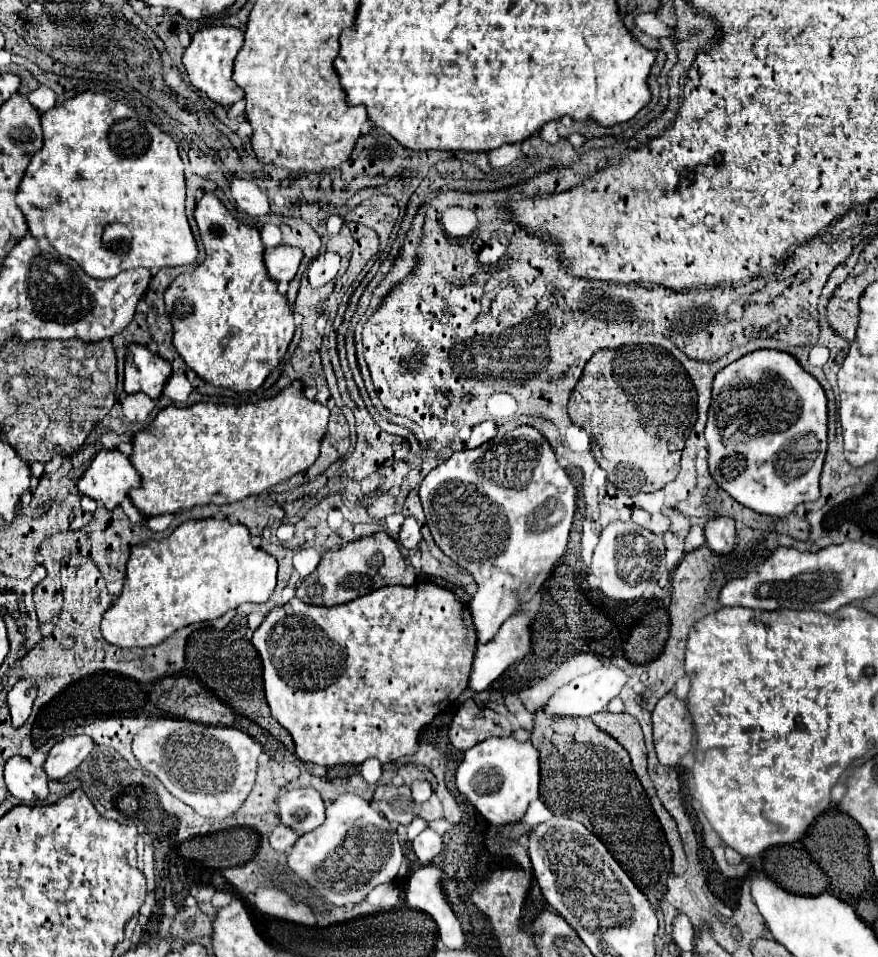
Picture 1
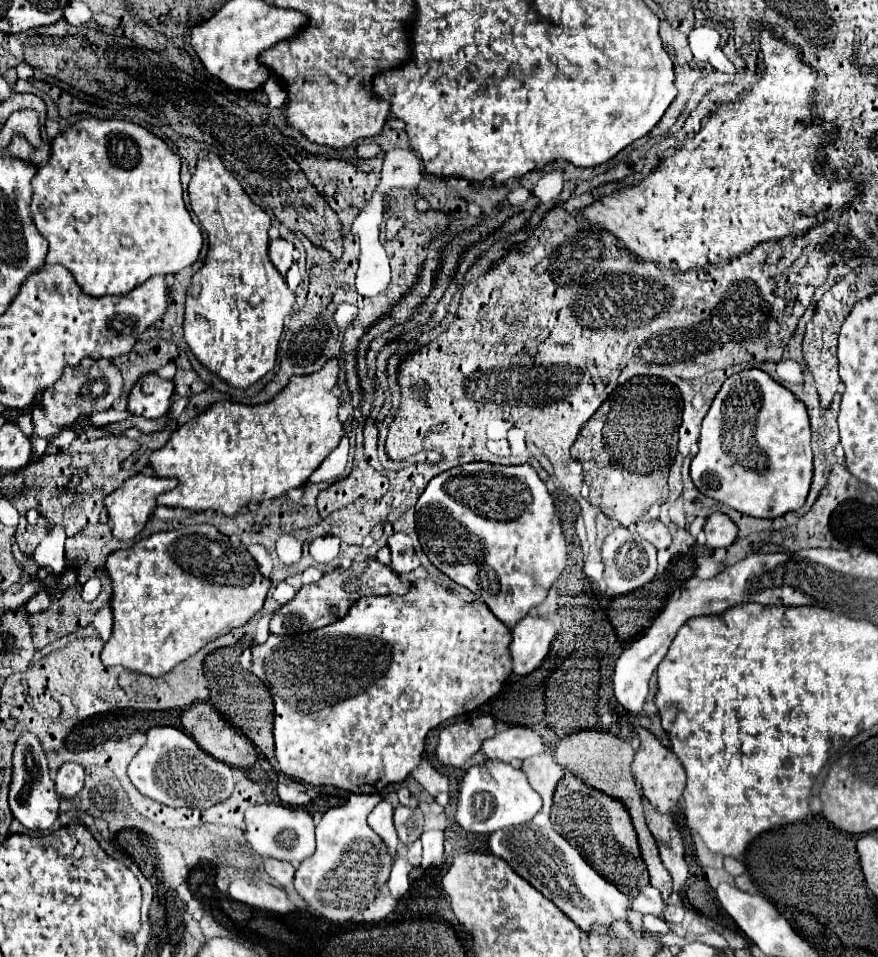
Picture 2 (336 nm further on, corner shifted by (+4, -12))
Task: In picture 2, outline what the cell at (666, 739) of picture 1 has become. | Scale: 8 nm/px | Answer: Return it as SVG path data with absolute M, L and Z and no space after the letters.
M636 725L634 731L640 737L640 749L634 757L632 773L642 787L642 793L652 803L652 807L656 807L656 811L660 811L660 813L668 813L678 805L678 799L682 797L682 791L686 785L686 771L684 771L682 763L678 761L678 757L672 753L672 749L664 747L646 727Z

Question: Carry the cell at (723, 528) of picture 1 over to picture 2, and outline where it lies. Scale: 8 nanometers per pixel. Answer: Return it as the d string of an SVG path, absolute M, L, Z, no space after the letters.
M714 513L706 519L704 533L706 533L706 545L710 549L718 549L718 547L730 547L732 541L736 539L738 529L730 521L730 517L726 517L724 513Z

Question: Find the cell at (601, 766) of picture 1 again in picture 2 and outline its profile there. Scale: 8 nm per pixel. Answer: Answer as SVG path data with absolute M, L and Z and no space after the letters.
M576 775L564 777L554 791L552 825L582 853L588 865L592 865L604 879L614 883L628 897L636 897L646 885L650 885L648 869L638 847L638 835L630 813L620 799L584 785L584 781Z

